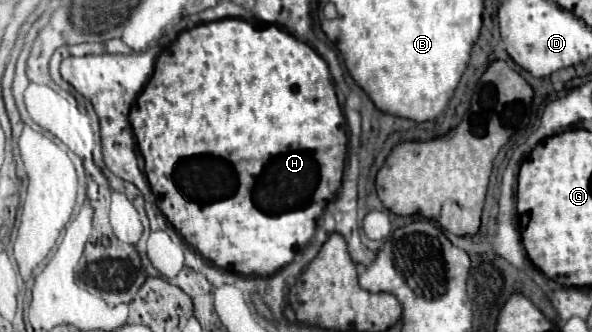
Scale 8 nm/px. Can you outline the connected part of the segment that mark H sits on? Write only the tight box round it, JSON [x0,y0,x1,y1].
[132,18,346,276]

